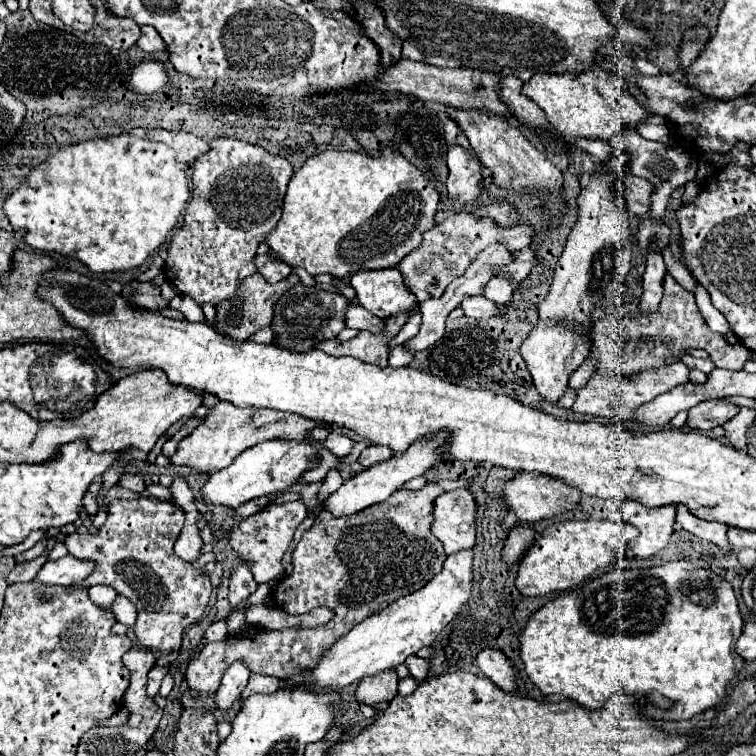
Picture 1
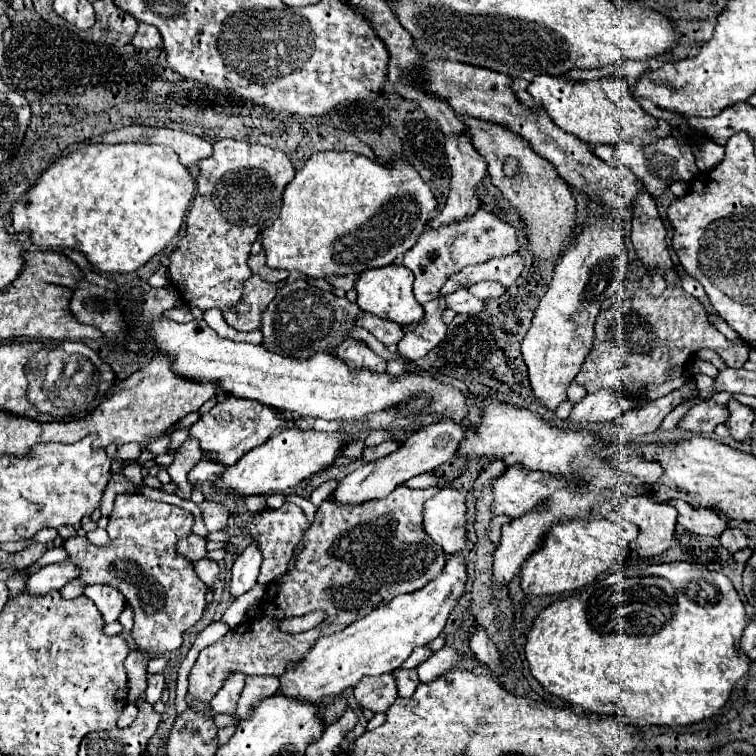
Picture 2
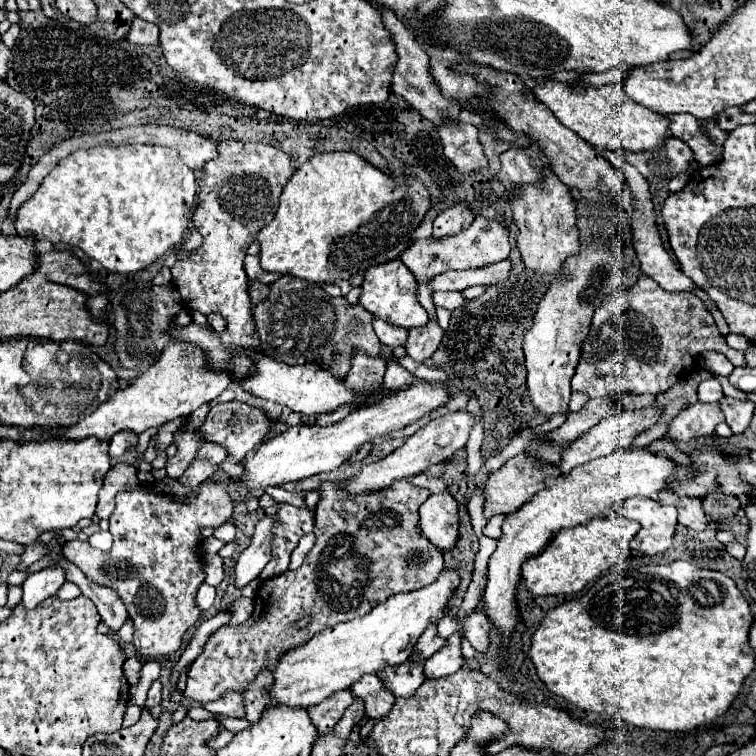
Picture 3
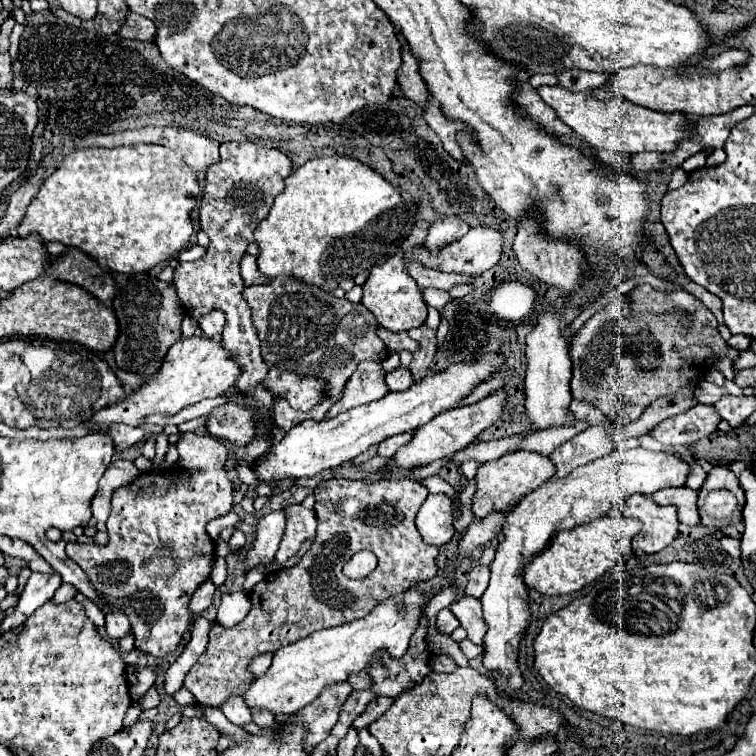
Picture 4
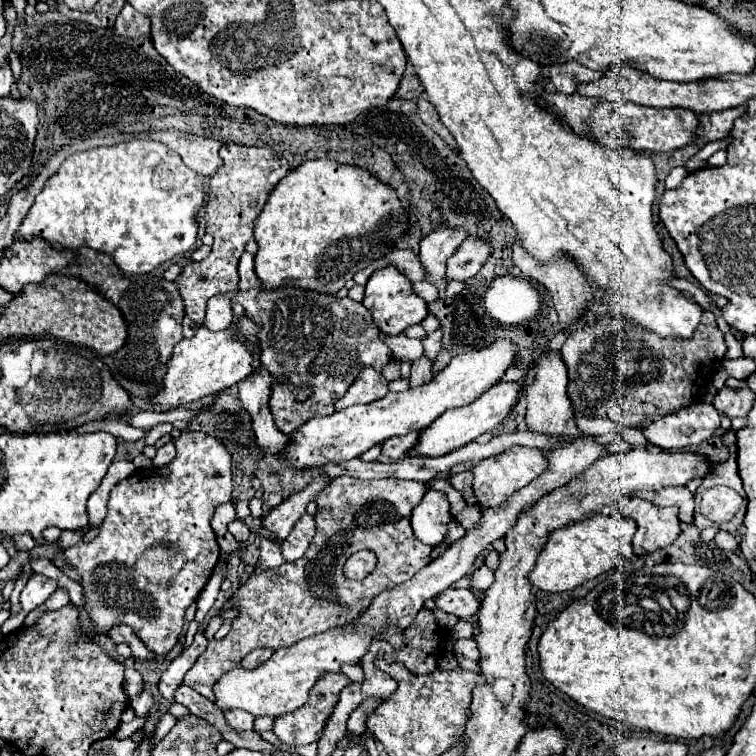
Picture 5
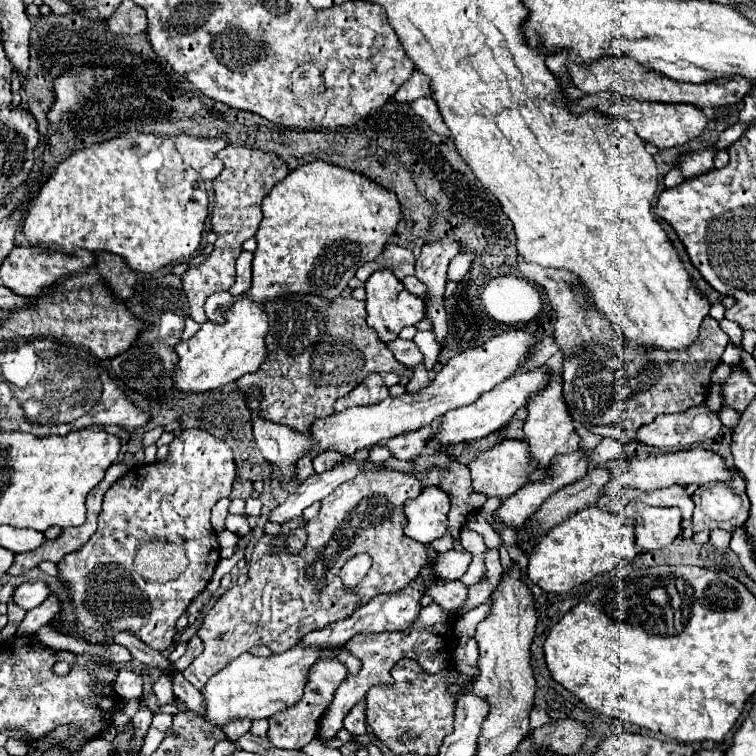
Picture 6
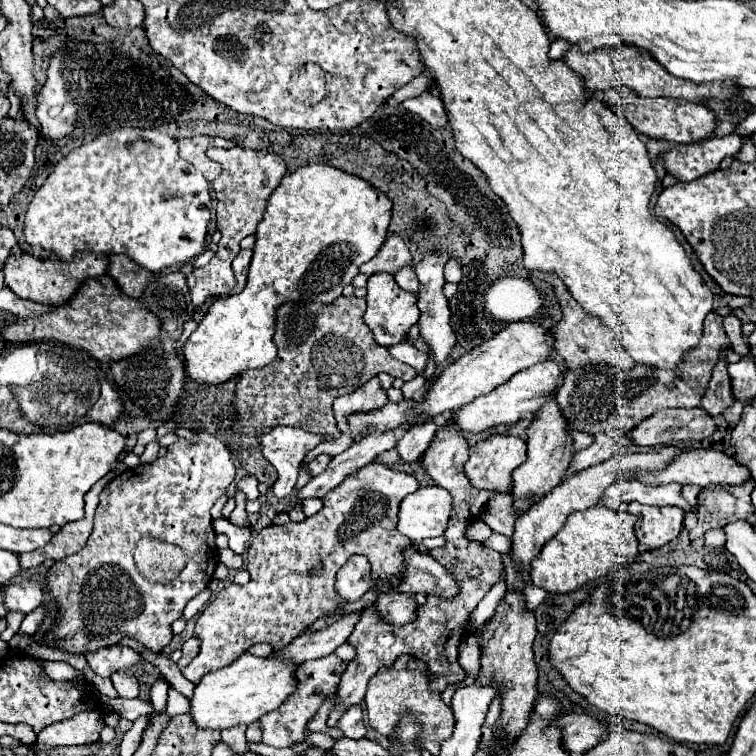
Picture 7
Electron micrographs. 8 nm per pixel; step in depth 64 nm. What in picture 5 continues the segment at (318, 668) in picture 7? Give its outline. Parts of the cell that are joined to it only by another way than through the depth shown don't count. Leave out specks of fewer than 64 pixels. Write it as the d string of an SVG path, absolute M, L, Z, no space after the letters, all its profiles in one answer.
M324 672L324 676L320 676L320 680L312 686L310 690L310 698L302 708L296 708L294 712L282 714L278 718L274 718L274 728L272 732L278 736L278 740L284 746L302 746L302 744L310 744L310 742L318 742L320 732L324 728L324 720L328 720L328 712L334 708L336 704L336 696L340 694L340 688L348 686L348 678L344 672Z

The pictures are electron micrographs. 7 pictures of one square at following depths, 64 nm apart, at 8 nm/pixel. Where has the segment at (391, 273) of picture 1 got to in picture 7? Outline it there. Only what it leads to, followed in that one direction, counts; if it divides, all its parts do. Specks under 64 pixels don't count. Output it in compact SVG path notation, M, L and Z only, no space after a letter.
M378 272L378 274L372 274L368 278L368 296L366 296L366 302L368 302L368 308L366 308L366 314L364 314L364 322L374 332L376 342L380 346L386 346L386 348L390 348L394 344L400 344L406 338L406 332L420 318L420 310L416 306L416 294L404 292L396 284L394 276L386 274L386 272Z

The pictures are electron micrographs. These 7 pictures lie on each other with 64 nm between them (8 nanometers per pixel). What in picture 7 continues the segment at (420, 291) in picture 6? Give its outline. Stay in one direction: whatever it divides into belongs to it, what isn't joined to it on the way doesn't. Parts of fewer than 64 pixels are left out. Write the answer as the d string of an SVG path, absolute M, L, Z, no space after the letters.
M404 266L404 268L400 268L396 274L394 274L394 278L396 278L396 282L398 282L398 286L402 288L402 290L408 290L408 292L418 292L418 280L416 280L416 272L414 272L414 268L412 266Z

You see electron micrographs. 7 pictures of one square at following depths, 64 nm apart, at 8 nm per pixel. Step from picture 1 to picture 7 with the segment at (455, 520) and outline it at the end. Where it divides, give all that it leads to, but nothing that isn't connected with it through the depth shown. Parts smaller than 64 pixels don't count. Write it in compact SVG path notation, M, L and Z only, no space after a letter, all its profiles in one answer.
M422 486L400 502L398 532L414 542L442 536L452 512L452 496L440 486Z

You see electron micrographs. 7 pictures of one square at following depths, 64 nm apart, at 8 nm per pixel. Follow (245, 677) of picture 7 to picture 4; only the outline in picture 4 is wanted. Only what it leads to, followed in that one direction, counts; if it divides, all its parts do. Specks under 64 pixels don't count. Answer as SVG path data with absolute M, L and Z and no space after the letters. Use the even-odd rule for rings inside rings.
M408 592L388 598L362 620L318 630L290 646L280 648L280 652L274 654L266 674L254 678L240 696L250 710L268 710L276 716L294 714L310 704L328 684L344 682L352 672L366 670L374 652L386 650L394 658L404 656L422 612L422 596ZM400 604L408 608L404 614L400 612Z

